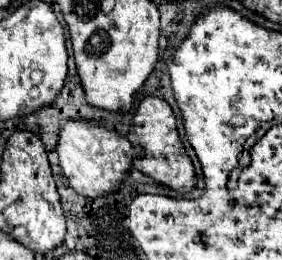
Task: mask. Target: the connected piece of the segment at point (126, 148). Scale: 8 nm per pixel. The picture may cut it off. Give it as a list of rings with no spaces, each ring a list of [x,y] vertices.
[[[70,119],[62,125],[56,153],[60,157],[62,173],[70,181],[72,189],[88,199],[116,193],[132,169],[132,159],[144,155],[140,147],[132,147],[128,139],[116,131],[108,131],[98,123],[86,123],[78,119]]]

